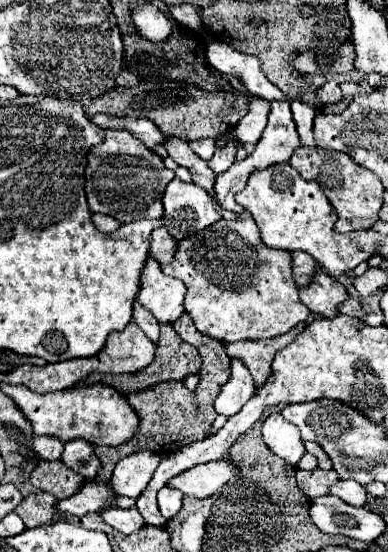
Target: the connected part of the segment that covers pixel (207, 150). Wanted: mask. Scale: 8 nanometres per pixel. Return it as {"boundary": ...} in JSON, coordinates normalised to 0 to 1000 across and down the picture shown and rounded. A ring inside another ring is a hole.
{"boundary":[[[510,252],[503,255],[487,255],[487,266],[503,281],[513,281],[518,288],[544,288],[549,277],[554,277],[554,252]]]}

